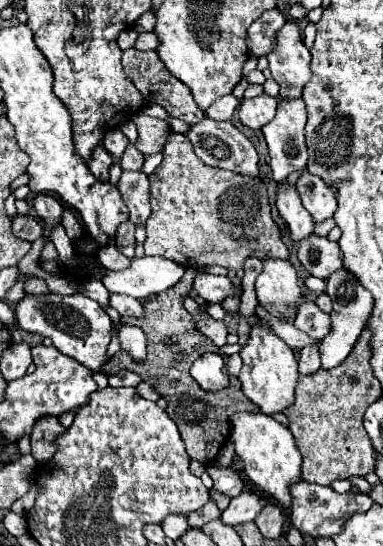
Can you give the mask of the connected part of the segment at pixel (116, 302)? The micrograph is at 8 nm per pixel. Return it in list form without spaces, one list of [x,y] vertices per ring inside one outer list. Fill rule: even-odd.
[[[110,295],[110,305],[122,315],[122,317],[134,317],[142,319],[144,315],[144,305],[138,299],[130,299],[126,295]]]

